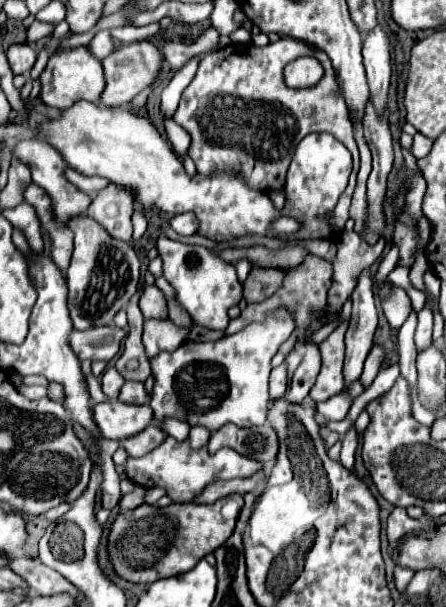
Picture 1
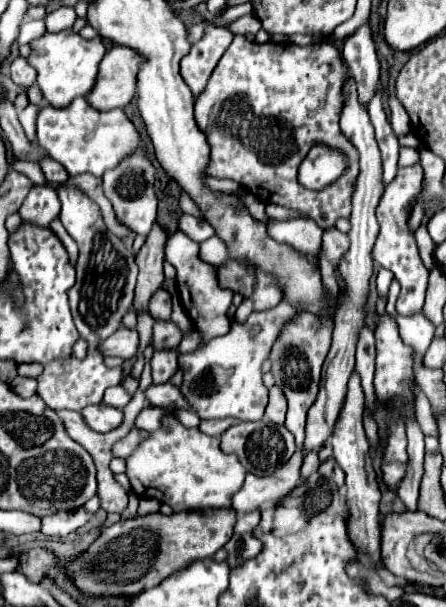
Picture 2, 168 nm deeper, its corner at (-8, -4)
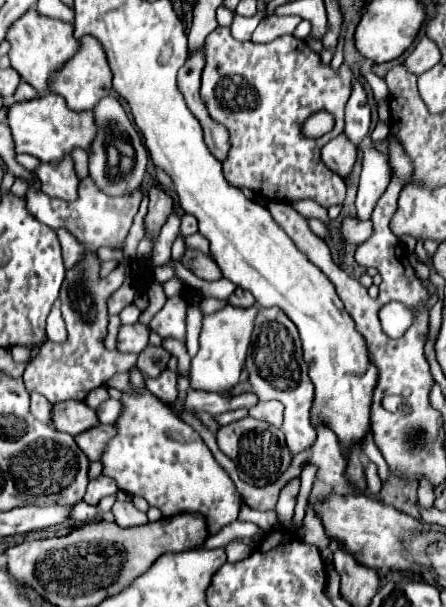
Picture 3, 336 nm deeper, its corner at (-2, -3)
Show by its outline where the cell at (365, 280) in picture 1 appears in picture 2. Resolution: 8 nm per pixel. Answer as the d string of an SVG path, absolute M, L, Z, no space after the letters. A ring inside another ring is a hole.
M354 369L348 381L348 393L344 407L340 411L340 417L332 431L332 447L334 447L334 459L346 473L346 503L348 503L348 533L352 533L352 539L356 545L360 545L360 553L370 555L376 565L380 565L380 523L378 523L378 503L380 503L380 489L376 483L376 473L372 469L370 459L370 445L368 437L362 427L362 411L364 411L364 391L360 385L360 375Z

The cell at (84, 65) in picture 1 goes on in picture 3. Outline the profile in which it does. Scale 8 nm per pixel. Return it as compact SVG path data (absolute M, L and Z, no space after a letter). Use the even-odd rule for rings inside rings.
M30 8L24 12L6 32L6 42L10 42L10 66L32 84L38 92L46 92L46 80L58 64L64 64L68 56L74 56L78 50L78 40L72 36L74 26L56 18L46 18L36 12L36 8Z

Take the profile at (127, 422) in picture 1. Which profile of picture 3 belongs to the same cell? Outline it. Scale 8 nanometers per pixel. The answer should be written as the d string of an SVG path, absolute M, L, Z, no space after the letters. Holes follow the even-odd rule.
M66 400L52 406L52 424L58 432L66 432L76 436L86 428L98 424L96 412L88 408L82 400Z

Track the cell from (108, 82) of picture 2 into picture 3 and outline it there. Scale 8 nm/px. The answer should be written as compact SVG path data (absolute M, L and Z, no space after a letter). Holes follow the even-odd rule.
M82 36L80 38L80 48L78 52L64 64L60 66L48 82L48 90L54 94L60 94L70 110L82 112L82 110L92 110L94 104L102 98L110 94L110 66L106 64L106 54L102 52L102 46L98 44L98 40L94 40L92 36Z

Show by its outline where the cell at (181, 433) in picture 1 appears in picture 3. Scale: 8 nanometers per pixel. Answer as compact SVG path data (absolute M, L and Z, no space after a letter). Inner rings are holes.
M114 398L104 400L104 404L100 404L100 406L96 408L98 420L104 422L104 424L114 424L114 422L118 420L120 412L122 412L122 404L120 404L118 400L114 400Z

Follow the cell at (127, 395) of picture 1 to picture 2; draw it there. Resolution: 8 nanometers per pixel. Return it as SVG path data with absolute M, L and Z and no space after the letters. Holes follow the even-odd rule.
M166 383L166 385L150 385L144 391L146 399L150 401L152 407L178 407L178 409L188 409L188 403L184 403L184 397L180 397L178 387Z

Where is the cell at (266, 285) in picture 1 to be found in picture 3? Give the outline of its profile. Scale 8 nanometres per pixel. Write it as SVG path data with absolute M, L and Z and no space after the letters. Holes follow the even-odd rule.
M186 248L184 256L180 258L180 264L184 264L184 268L188 268L192 274L196 274L202 280L220 280L222 278L218 264L214 264L214 258L202 254L200 250Z

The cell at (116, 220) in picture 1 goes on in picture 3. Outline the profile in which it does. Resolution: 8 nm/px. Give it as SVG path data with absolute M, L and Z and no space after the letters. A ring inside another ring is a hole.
M104 96L94 106L94 120L96 120L96 136L90 146L88 156L88 168L94 182L110 196L124 196L126 192L134 192L144 180L146 162L148 162L148 150L142 142L142 136L138 134L132 120L126 116L124 108L114 96Z

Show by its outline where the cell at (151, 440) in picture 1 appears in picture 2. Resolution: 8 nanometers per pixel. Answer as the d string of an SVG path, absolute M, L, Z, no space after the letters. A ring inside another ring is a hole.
M132 429L124 439L120 439L114 447L112 447L112 453L114 453L114 457L122 457L122 459L126 459L126 457L130 457L132 453L134 453L134 449L144 441L148 437L148 433L146 431L142 431L142 429Z

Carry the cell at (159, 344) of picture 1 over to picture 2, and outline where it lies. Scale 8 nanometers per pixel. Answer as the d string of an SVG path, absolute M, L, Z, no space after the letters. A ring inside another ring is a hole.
M154 349L154 355L150 359L154 383L166 383L176 373L178 369L176 355L178 355L176 349Z

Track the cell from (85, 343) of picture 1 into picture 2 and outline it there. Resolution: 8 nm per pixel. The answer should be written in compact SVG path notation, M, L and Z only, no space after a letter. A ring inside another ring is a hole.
M120 327L114 335L110 335L106 341L102 341L98 345L98 351L104 357L130 359L130 357L136 355L136 347L138 347L138 331Z

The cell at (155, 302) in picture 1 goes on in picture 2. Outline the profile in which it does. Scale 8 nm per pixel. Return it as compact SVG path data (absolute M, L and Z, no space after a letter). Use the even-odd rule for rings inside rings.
M168 319L168 321L154 321L154 349L176 349L182 341L180 327Z

